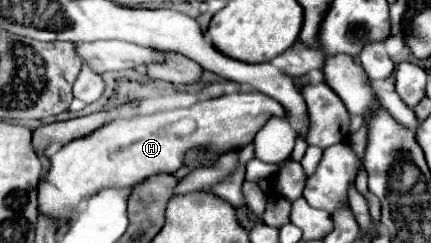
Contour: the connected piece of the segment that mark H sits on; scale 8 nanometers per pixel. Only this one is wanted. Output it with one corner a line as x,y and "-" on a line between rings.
236,92
202,100
188,108
158,110
154,114
112,120
104,128
90,132
90,136
72,140
50,158
46,180
38,186
40,210
46,216
52,216
58,224
68,222
82,198
96,194
102,188
134,186
144,178
174,172
182,166
182,154
194,146
208,146
220,154
244,148
272,116
286,116
276,100
262,92

